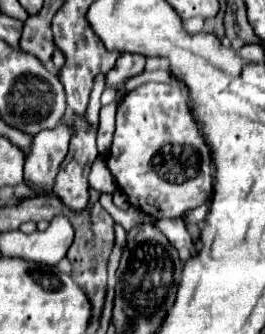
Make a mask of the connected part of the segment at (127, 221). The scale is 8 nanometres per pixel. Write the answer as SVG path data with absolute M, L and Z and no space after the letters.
M102 194L100 196L100 204L110 212L110 216L118 222L118 224L122 224L126 230L132 230L132 228L136 228L136 226L140 226L142 222L144 222L144 216L146 214L142 214L138 208L134 208L130 206L128 210L122 210L120 208L116 208L114 204L112 204L112 196L110 194Z

